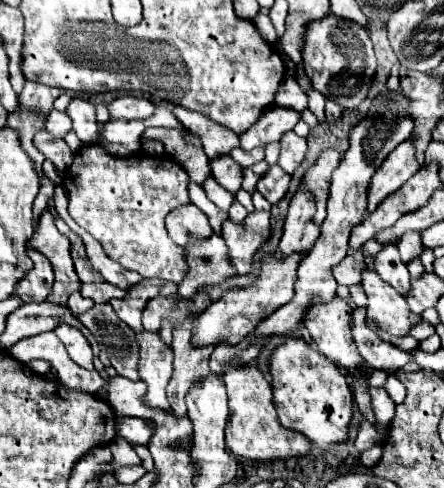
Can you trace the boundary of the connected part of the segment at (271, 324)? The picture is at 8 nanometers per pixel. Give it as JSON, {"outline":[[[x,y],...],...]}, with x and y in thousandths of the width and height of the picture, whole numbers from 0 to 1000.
{"outline":[[[899,189],[854,193],[840,205],[831,234],[822,242],[813,242],[809,254],[800,254],[791,262],[786,303],[773,311],[768,336],[750,352],[750,377],[745,377],[745,393],[741,393],[741,410],[736,410],[736,447],[723,459],[723,484],[669,549],[664,607],[655,619],[646,619],[628,635],[619,635],[606,652],[588,656],[579,664],[574,689],[592,684],[597,693],[606,693],[610,684],[642,684],[642,689],[660,684],[669,676],[669,664],[682,652],[687,631],[696,627],[696,619],[705,619],[709,607],[718,607],[732,619],[741,619],[755,607],[759,578],[745,561],[745,545],[764,541],[782,525],[786,475],[795,463],[804,463],[813,455],[813,447],[827,434],[827,389],[831,389],[831,373],[836,373],[840,357],[854,348],[854,340],[872,324],[872,316],[894,295],[903,295],[912,283],[926,283],[926,275],[930,275],[935,250],[917,238],[921,217],[926,217],[926,201],[917,201]]]}

